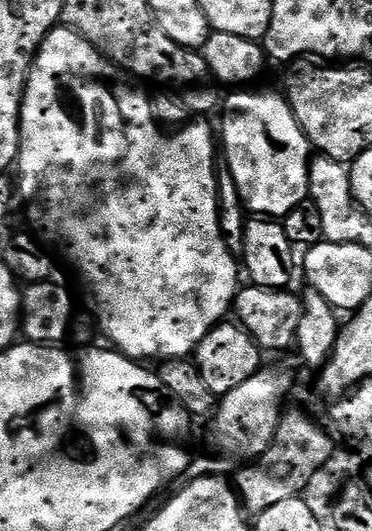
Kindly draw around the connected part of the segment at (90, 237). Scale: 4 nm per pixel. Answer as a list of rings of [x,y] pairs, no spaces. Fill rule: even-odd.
[[[65,26],[52,29],[44,38],[36,54],[28,78],[28,86],[24,90],[24,102],[20,114],[22,141],[16,165],[16,188],[21,199],[23,196],[34,204],[42,204],[43,226],[54,235],[54,240],[62,247],[67,262],[78,271],[79,278],[86,283],[86,288],[90,291],[95,306],[98,307],[96,320],[100,325],[101,335],[103,332],[117,351],[123,356],[129,356],[132,360],[139,362],[180,360],[193,354],[200,341],[217,324],[227,319],[240,287],[240,281],[238,281],[240,264],[235,253],[230,251],[230,247],[222,237],[222,227],[218,217],[218,177],[216,159],[214,160],[215,129],[213,132],[206,124],[190,122],[171,131],[174,132],[171,136],[166,132],[161,132],[162,128],[155,117],[151,97],[146,97],[137,86],[139,87],[133,79],[124,75],[122,69],[114,61],[106,59],[102,53],[95,50],[94,45],[88,43],[79,32]]]

